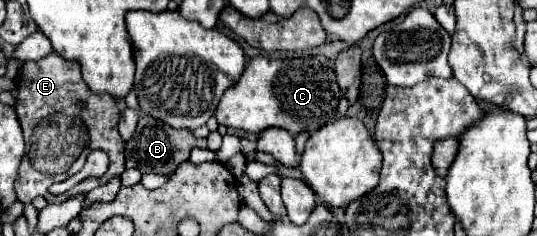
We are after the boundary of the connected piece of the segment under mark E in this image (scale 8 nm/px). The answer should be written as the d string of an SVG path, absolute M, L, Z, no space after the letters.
M50 53L48 57L44 57L38 63L34 63L34 61L24 63L24 71L22 71L22 77L18 83L18 103L16 103L16 113L20 119L22 131L24 131L24 139L32 139L32 127L36 127L36 123L40 123L40 119L44 119L44 115L48 115L48 111L68 111L68 115L80 115L80 119L84 119L84 125L88 127L88 145L86 145L84 153L70 165L66 175L54 177L52 183L78 173L80 165L84 165L84 159L92 149L102 149L110 157L108 171L104 173L106 179L104 177L88 177L86 181L76 185L72 191L68 191L70 195L80 193L80 191L92 191L94 187L102 185L104 181L108 181L114 175L120 175L124 171L124 141L120 139L120 133L118 133L120 111L116 107L114 97L108 93L90 91L80 75L80 67L72 61L64 61L56 53Z

